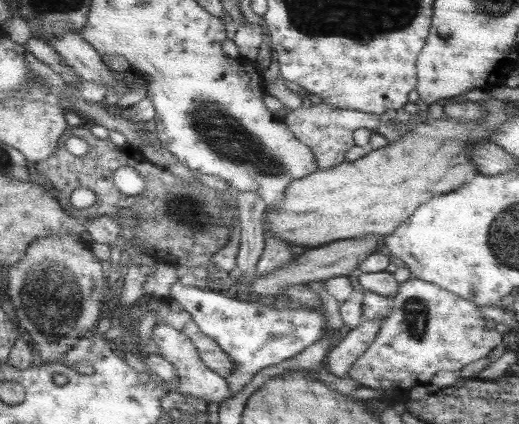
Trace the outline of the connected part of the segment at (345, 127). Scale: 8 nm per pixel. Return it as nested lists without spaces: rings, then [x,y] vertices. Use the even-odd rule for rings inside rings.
[[[313,100],[308,108],[300,106],[289,112],[283,121],[294,132],[298,140],[303,141],[303,144],[309,145],[313,150],[318,160],[318,170],[334,168],[341,164],[345,150],[353,146],[353,140],[351,140],[353,130],[367,128],[367,130],[377,131],[377,128],[390,128],[388,125],[390,122],[381,120],[379,115],[357,112],[355,109],[333,108],[319,100]]]

